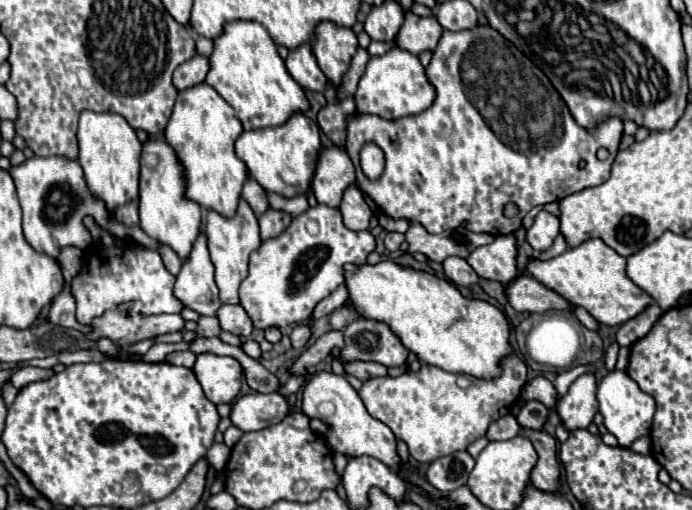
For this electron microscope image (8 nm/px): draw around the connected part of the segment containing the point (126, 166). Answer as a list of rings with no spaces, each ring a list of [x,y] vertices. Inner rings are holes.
[[[83,111],[79,119],[79,163],[85,171],[87,185],[93,195],[101,197],[107,209],[117,209],[127,201],[137,199],[139,187],[139,155],[141,141],[135,129],[117,113],[95,113]]]

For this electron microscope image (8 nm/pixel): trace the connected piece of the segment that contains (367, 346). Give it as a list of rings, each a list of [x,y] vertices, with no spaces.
[[[359,317],[343,331],[345,361],[377,361],[385,367],[399,367],[407,361],[409,349],[393,335],[387,323]]]

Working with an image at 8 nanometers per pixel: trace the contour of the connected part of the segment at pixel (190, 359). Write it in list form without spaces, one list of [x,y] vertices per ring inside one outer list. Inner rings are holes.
[[[175,351],[175,353],[169,353],[165,361],[171,363],[171,365],[183,365],[183,367],[191,369],[193,363],[195,363],[195,359],[197,359],[197,357],[195,357],[191,351]]]

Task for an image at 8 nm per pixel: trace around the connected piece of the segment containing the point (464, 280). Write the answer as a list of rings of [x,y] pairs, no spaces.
[[[447,257],[445,261],[443,261],[443,273],[445,273],[445,277],[451,281],[451,283],[455,283],[457,287],[473,287],[473,285],[477,285],[477,281],[479,281],[479,277],[477,277],[477,273],[471,269],[471,265],[465,261],[465,259],[461,259],[461,257]]]

